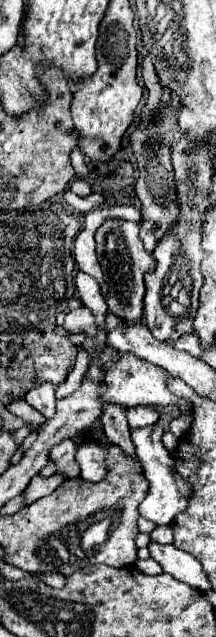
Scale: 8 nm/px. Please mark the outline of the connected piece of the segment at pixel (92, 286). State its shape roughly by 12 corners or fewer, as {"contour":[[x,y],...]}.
{"contour":[[84,271],[76,273],[82,303],[94,313],[104,337],[108,311],[98,283]]}

